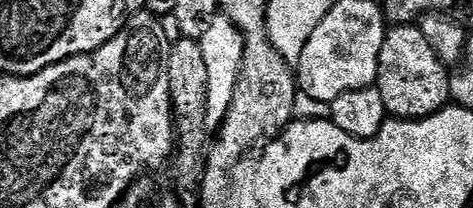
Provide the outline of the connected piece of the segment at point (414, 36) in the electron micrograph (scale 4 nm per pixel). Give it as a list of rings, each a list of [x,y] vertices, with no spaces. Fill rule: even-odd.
[[[394,26],[387,31],[384,46],[380,46],[378,82],[380,98],[384,98],[387,113],[396,120],[423,120],[451,103],[451,73],[447,65],[436,58],[436,50],[428,46],[421,27]]]

